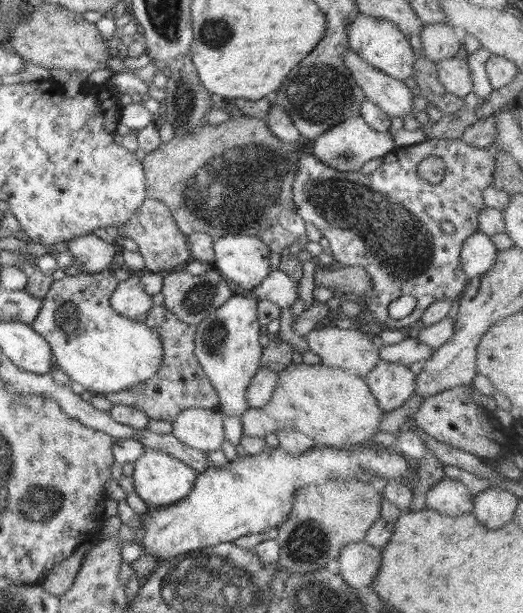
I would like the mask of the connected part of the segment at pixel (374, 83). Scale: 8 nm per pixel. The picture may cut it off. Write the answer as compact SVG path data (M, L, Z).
M352 50L343 55L343 60L371 103L392 118L403 118L411 114L414 95L402 80L372 67Z

